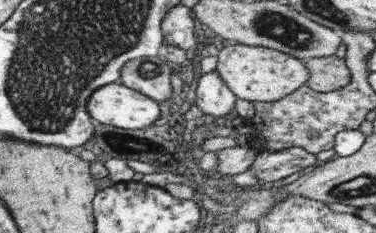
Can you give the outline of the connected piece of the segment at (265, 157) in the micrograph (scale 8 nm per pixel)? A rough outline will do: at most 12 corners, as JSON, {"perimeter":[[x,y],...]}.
{"perimeter":[[300,147],[256,153],[250,171],[270,184],[315,163]]}

